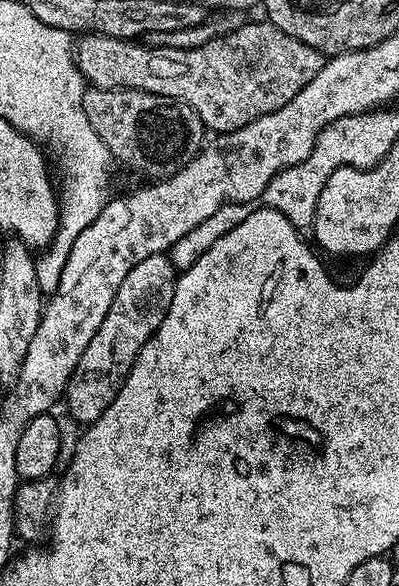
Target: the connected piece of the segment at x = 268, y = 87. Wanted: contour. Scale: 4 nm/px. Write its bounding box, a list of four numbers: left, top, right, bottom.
[73,21,325,132]

